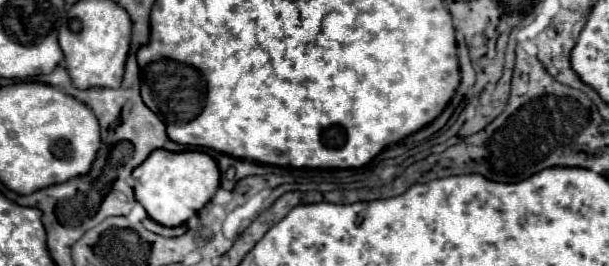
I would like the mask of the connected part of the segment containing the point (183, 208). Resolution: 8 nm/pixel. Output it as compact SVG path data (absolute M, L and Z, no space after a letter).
M157 149L133 171L135 179L135 199L145 207L149 217L165 227L177 227L187 223L199 209L203 209L213 191L219 187L217 163L203 151L183 151L171 153Z

